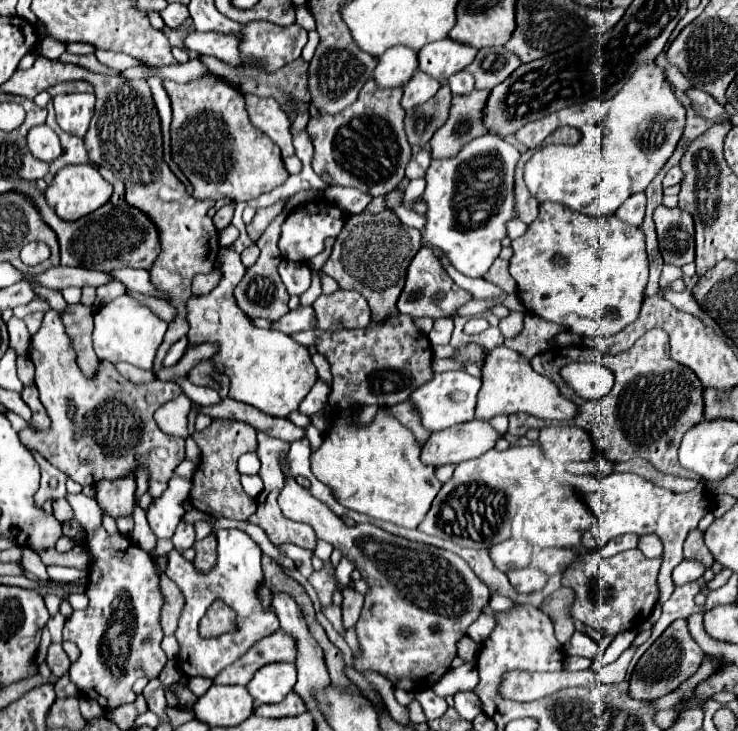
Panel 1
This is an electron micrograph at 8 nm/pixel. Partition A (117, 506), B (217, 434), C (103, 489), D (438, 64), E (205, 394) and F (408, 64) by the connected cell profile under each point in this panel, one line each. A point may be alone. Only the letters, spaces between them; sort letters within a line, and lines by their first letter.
A C
B
D
E
F

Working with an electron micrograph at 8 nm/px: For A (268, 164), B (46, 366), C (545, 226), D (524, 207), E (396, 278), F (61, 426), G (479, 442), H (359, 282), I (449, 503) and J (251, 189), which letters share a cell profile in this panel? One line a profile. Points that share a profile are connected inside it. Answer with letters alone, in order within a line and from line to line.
A J
B F
C
D
E H
G
I

